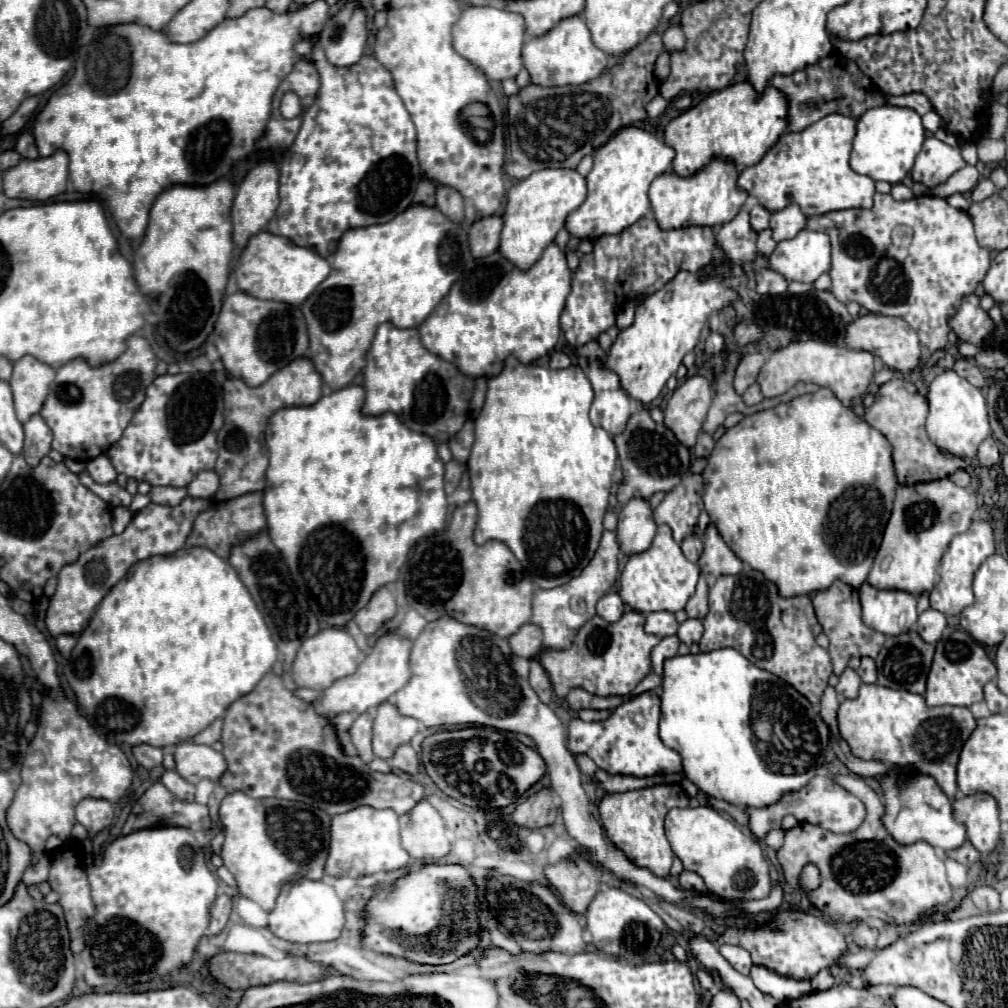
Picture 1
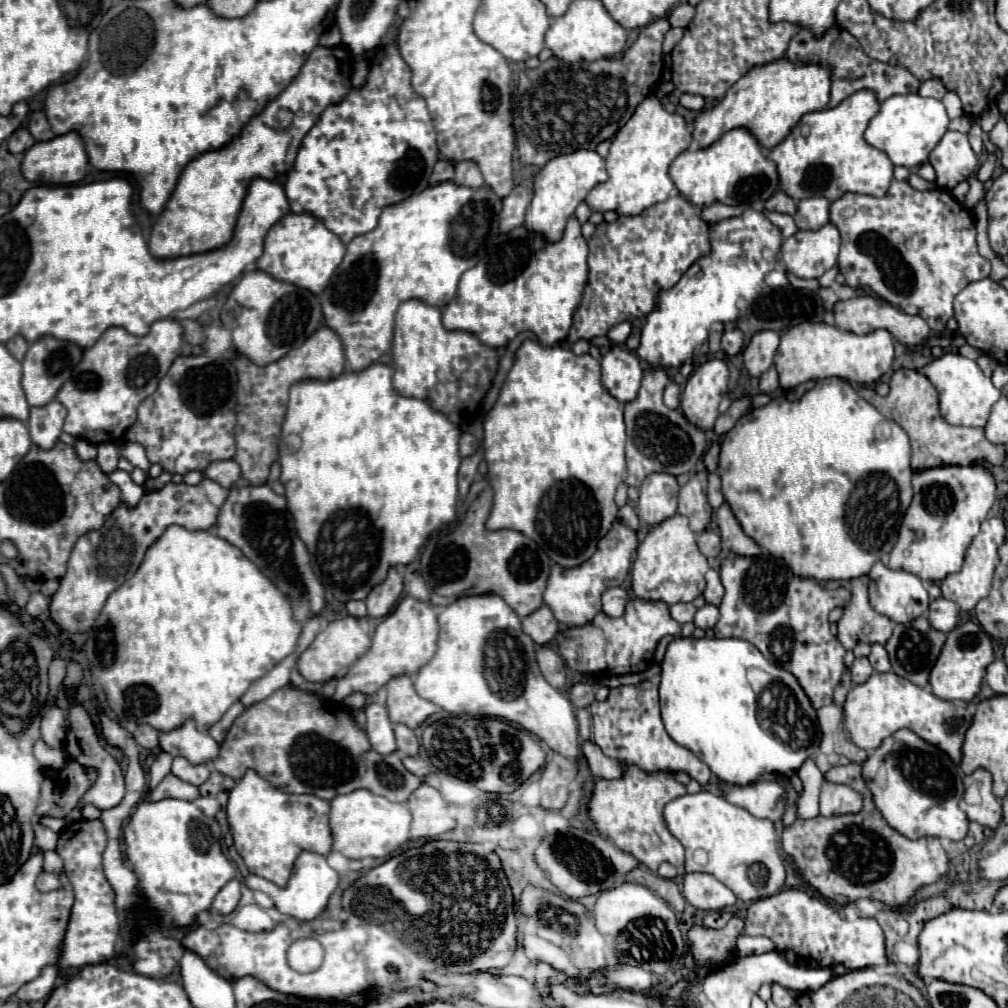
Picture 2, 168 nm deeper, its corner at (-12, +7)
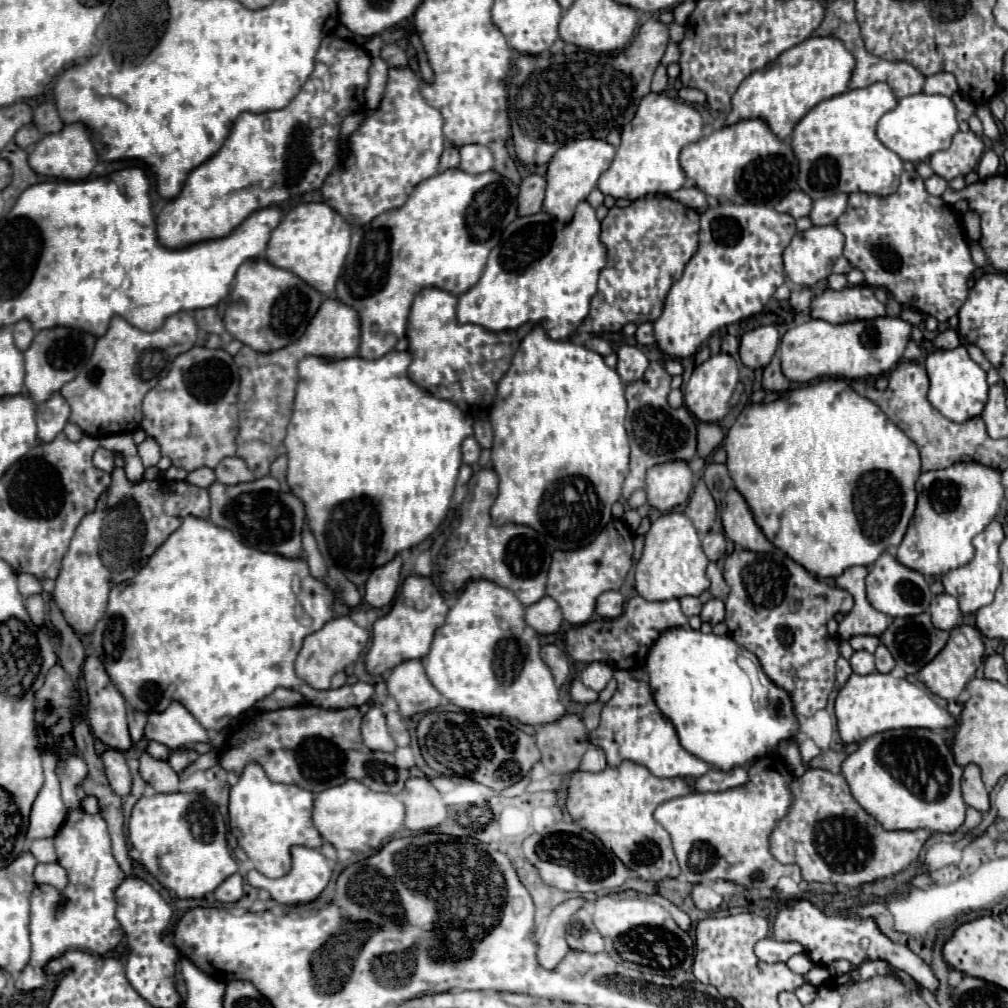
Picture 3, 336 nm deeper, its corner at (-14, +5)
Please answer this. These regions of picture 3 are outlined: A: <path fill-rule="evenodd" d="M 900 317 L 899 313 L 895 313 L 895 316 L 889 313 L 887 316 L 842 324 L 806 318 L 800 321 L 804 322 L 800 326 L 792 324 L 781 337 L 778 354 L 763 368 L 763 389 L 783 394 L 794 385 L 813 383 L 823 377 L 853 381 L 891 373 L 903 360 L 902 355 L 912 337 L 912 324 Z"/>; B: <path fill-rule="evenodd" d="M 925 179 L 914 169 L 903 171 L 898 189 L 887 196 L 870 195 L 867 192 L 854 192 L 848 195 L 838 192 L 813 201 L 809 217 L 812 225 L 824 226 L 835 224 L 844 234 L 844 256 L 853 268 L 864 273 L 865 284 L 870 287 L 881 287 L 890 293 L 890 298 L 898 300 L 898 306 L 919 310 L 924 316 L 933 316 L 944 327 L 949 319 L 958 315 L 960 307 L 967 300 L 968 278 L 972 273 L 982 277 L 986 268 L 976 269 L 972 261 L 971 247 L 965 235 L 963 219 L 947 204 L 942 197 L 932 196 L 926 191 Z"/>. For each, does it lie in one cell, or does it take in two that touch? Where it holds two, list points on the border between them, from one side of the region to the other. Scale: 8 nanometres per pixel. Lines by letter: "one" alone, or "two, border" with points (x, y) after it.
A: two, border (778, 354), (781, 371), (794, 384)
B: two, border (849, 195), (846, 207), (835, 223)

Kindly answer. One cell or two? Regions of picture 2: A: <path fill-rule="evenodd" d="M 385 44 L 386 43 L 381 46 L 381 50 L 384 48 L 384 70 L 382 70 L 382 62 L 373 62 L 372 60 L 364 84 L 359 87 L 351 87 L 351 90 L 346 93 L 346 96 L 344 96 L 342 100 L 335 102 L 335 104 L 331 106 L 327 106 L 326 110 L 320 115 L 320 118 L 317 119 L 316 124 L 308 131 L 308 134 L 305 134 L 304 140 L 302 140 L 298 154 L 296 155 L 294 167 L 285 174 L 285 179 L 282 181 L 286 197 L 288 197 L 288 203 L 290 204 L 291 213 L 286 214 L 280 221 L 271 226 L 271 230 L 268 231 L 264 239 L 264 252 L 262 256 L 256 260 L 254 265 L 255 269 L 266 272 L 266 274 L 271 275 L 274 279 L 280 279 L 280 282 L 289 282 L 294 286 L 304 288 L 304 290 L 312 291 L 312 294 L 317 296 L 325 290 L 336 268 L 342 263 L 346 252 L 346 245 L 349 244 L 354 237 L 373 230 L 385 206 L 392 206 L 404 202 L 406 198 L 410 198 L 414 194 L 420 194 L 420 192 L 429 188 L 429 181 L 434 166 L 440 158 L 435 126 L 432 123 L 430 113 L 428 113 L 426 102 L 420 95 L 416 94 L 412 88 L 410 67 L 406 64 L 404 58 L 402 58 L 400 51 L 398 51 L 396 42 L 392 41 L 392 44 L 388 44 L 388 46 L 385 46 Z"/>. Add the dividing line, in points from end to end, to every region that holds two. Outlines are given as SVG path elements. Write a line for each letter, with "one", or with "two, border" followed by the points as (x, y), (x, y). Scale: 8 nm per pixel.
A: two, border (291, 213), (312, 214), (335, 233), (345, 245)

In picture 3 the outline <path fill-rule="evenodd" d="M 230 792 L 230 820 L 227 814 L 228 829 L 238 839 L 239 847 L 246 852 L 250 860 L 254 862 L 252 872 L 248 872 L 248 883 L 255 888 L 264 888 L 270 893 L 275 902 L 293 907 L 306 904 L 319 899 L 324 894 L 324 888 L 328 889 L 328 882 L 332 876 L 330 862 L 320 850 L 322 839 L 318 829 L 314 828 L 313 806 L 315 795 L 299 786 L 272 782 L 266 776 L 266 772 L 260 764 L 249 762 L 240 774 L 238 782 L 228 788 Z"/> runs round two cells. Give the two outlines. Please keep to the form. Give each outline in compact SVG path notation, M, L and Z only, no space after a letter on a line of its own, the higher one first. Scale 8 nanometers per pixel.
M249 762L240 774L238 782L228 788L230 792L230 820L227 814L228 829L238 839L239 847L246 852L254 862L254 868L267 878L281 878L290 871L290 848L296 845L309 848L320 848L322 839L318 829L314 828L313 806L315 795L299 786L272 782L260 764Z
M296 845L290 848L290 852L292 860L291 868L285 876L281 876L281 878L267 878L264 874L258 872L258 870L252 870L252 872L248 872L247 878L251 886L267 890L271 898L276 900L275 902L286 907L296 907L296 905L313 902L319 899L319 895L324 894L322 890L324 888L328 889L328 882L331 882L332 868L330 868L330 862L326 860L326 856L320 850Z

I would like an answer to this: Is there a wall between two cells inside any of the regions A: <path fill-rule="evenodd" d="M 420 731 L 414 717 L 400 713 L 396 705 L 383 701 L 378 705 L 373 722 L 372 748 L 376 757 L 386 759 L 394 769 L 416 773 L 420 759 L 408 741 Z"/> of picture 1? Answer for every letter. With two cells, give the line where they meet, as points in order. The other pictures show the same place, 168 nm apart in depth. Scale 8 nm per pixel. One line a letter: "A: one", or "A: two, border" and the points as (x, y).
A: two, border (407, 743), (400, 744), (386, 759)

